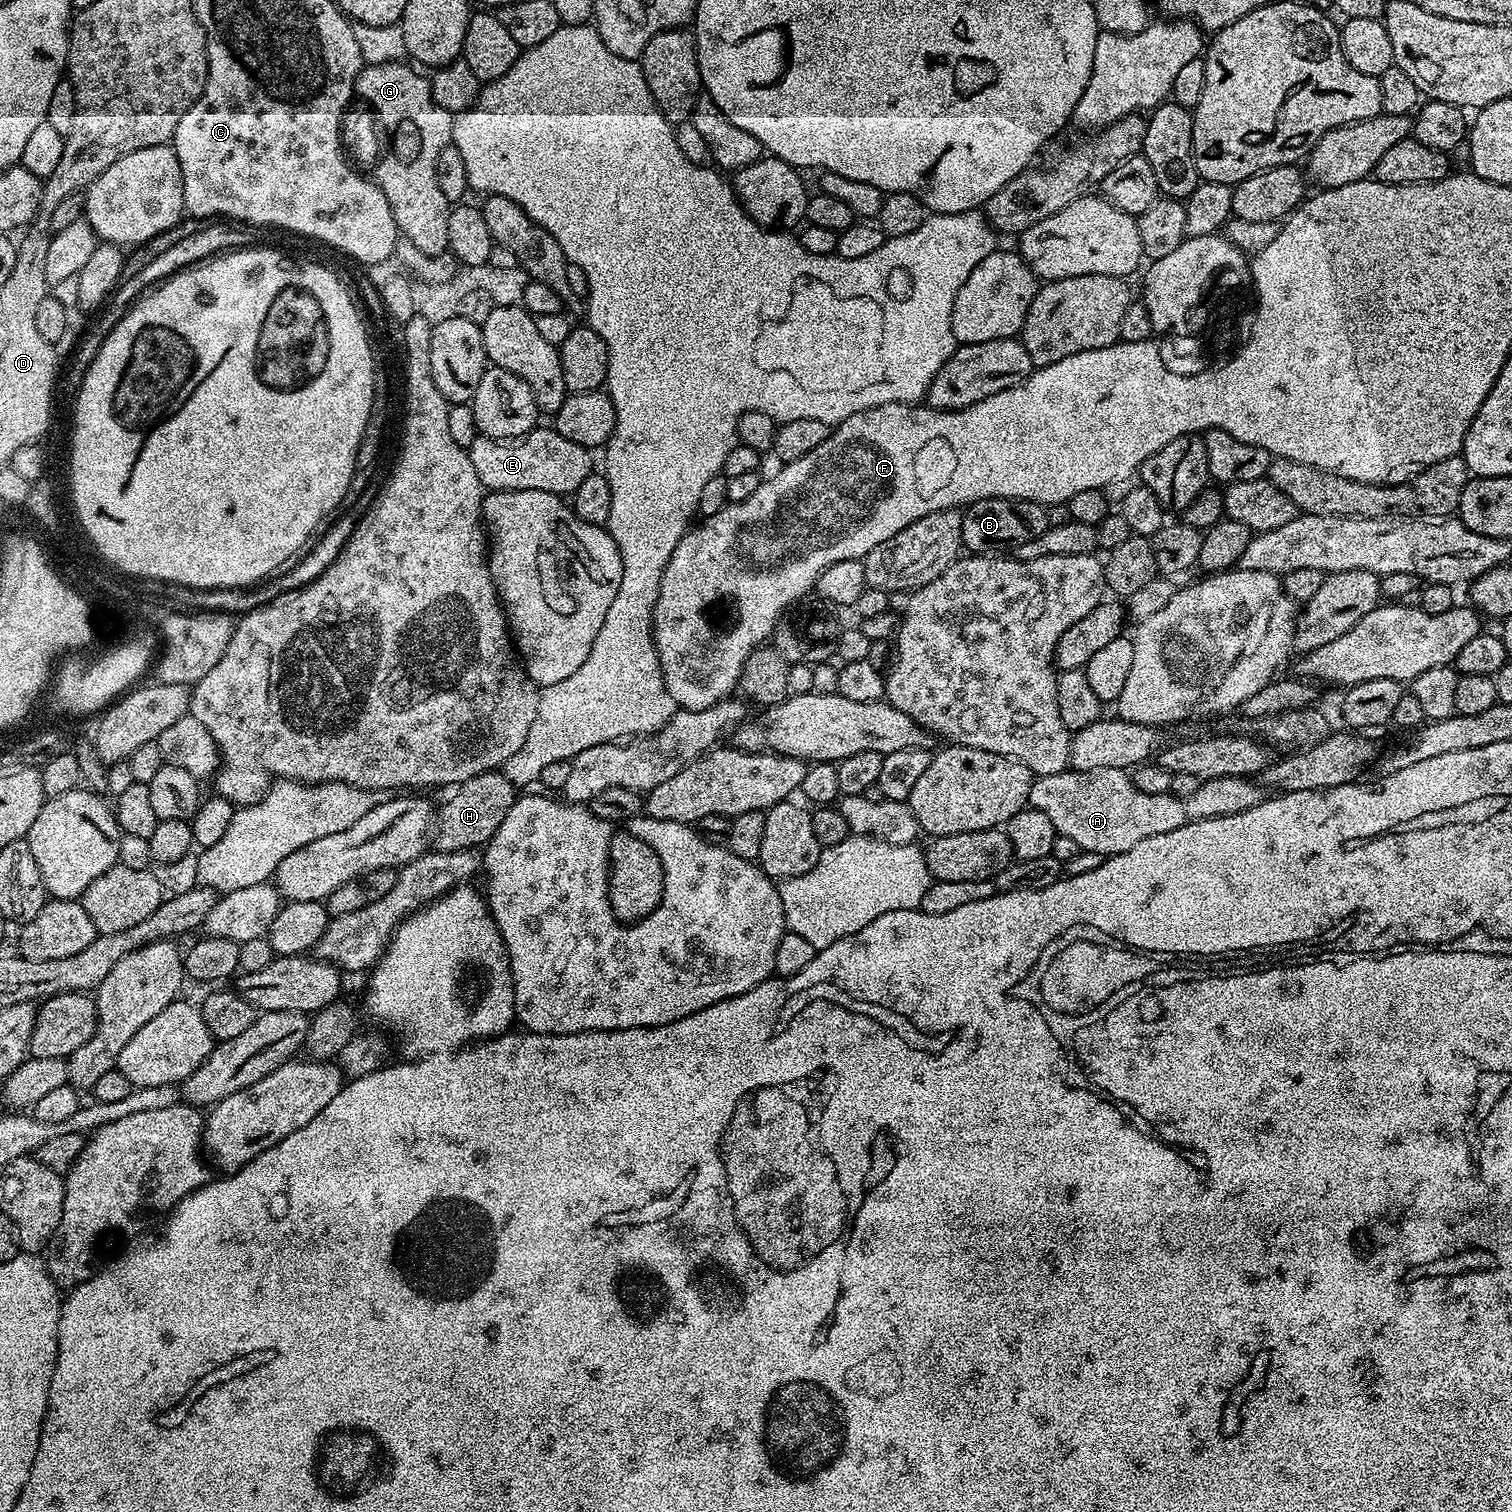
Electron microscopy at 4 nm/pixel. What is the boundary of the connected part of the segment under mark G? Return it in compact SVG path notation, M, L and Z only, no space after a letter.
M397 62L394 64L370 64L360 69L356 75L356 87L354 89L358 100L361 100L360 108L364 112L372 112L372 117L368 120L368 125L365 126L364 132L368 136L373 136L376 139L376 176L374 175L374 182L382 190L382 194L386 194L386 202L390 202L390 210L394 214L394 222L396 223L399 235L404 236L421 252L424 256L440 256L448 252L448 243L450 242L450 214L452 208L450 201L446 198L446 194L442 194L442 190L438 190L438 178L434 178L434 166L438 162L438 154L442 154L442 150L446 150L446 146L452 143L452 121L454 119L453 113L448 112L442 106L438 106L438 102L434 102L432 97L432 85L429 77L419 76L415 72L415 67L407 68L407 63Z

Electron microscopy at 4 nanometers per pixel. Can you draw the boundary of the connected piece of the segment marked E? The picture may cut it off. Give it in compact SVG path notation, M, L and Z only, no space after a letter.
M537 426L518 440L491 440L488 436L477 435L467 449L480 483L493 492L542 490L563 497L576 492L594 470L593 453L578 446L578 442L570 442L570 438L562 438L552 426Z

